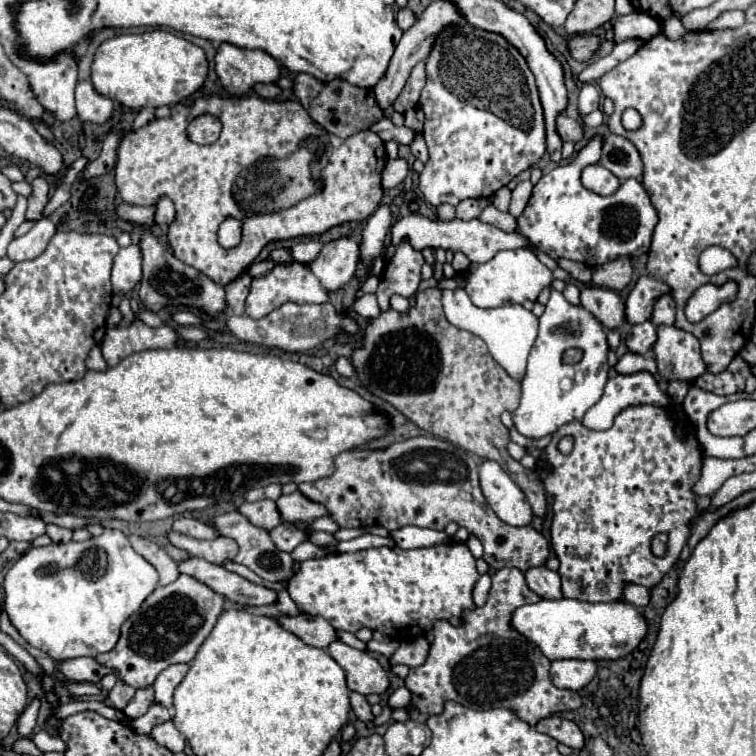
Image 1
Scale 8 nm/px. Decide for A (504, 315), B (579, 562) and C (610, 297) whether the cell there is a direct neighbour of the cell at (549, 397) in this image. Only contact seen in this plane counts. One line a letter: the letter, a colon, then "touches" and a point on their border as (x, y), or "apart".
A: touches (531, 349)
B: touches (564, 425)
C: touches (594, 315)

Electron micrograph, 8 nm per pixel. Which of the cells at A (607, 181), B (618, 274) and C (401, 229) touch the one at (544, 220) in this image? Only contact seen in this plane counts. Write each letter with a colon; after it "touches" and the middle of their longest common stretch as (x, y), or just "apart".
A: touches (594, 191)
B: touches (611, 260)
C: touches (526, 238)

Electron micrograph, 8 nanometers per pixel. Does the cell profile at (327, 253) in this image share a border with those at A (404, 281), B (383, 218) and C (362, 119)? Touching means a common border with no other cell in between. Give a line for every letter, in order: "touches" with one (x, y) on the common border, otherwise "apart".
A: apart
B: touches (359, 258)
C: apart

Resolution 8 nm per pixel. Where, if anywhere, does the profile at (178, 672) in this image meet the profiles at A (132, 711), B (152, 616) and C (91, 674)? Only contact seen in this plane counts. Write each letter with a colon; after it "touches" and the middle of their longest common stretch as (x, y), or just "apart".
A: touches (153, 694)
B: touches (168, 667)
C: apart

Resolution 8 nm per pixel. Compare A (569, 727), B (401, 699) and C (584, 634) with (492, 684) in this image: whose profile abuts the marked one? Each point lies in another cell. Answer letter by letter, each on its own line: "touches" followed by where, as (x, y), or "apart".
A: touches (548, 717)
B: touches (409, 691)
C: touches (524, 635)

